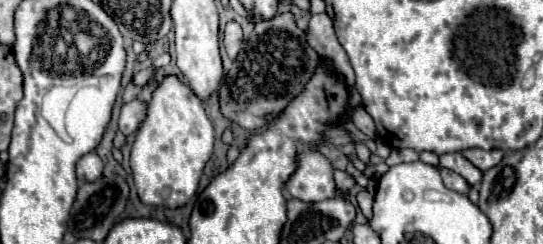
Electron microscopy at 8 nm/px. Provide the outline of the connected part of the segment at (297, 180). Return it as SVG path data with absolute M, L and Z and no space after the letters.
M304 151L298 155L298 169L286 183L286 191L294 199L306 203L324 201L336 195L330 161L318 151Z

